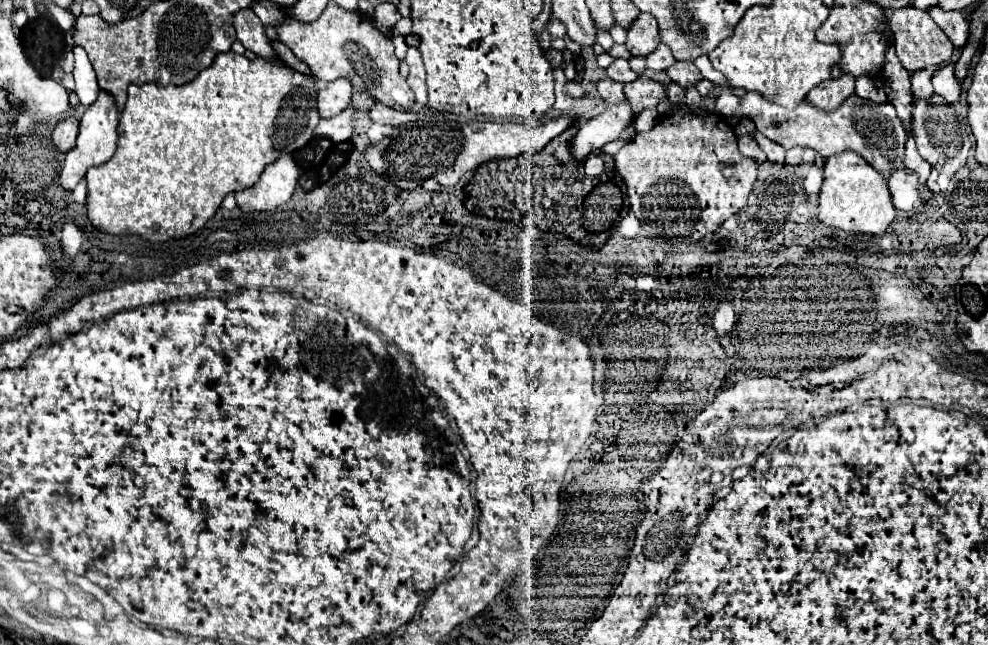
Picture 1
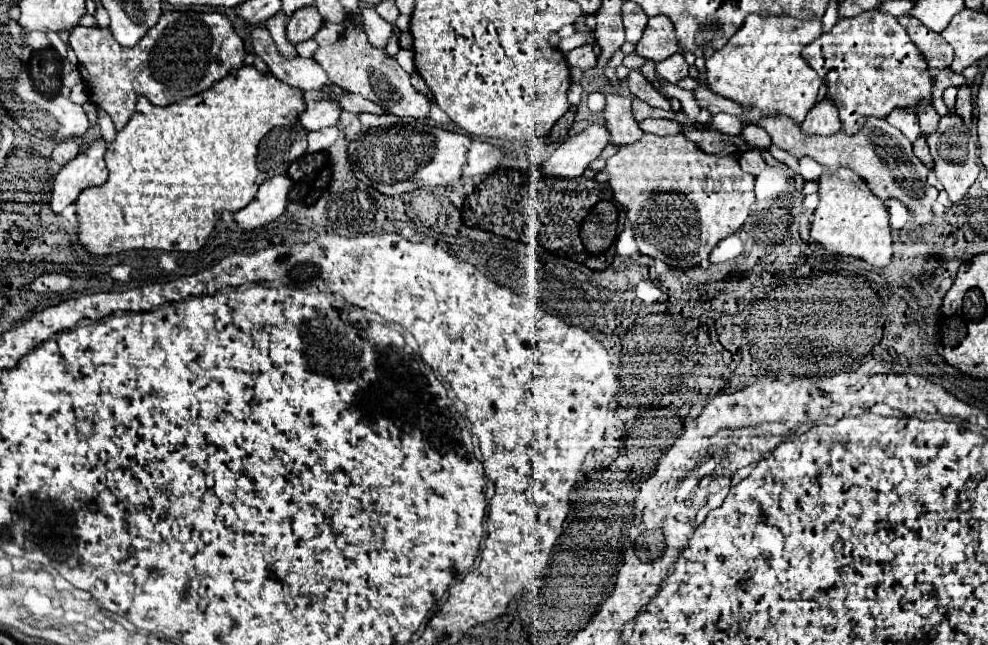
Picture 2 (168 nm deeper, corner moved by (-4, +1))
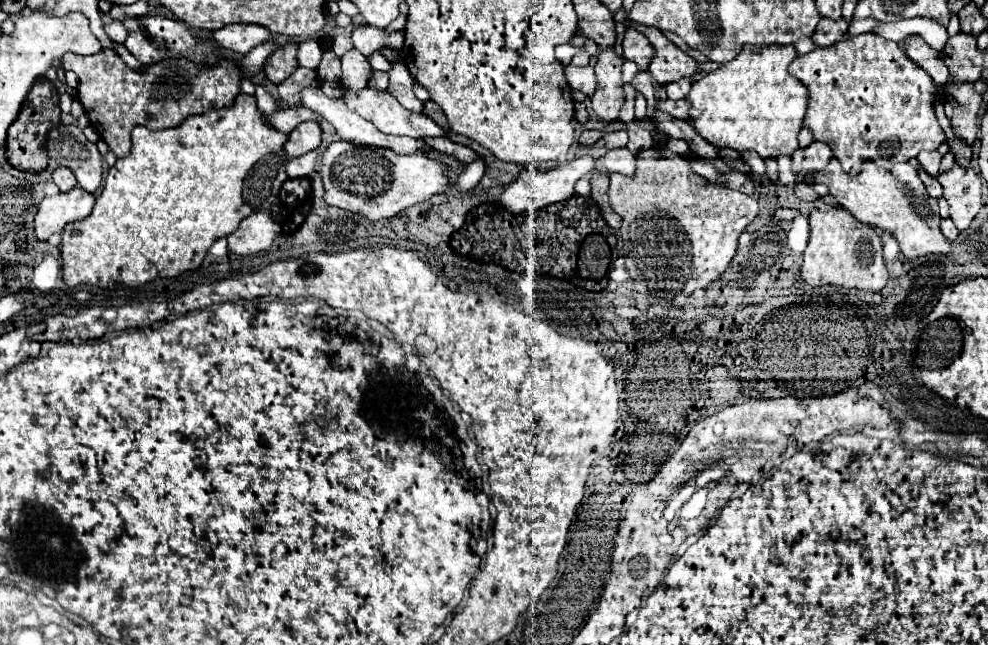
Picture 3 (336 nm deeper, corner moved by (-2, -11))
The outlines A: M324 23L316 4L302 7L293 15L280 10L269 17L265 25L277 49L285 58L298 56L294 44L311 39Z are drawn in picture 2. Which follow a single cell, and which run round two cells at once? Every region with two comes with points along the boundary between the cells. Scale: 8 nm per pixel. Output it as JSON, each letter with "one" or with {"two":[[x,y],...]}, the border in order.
{"A":{"two":[[289,16],[285,30],[288,40],[293,44]]}}

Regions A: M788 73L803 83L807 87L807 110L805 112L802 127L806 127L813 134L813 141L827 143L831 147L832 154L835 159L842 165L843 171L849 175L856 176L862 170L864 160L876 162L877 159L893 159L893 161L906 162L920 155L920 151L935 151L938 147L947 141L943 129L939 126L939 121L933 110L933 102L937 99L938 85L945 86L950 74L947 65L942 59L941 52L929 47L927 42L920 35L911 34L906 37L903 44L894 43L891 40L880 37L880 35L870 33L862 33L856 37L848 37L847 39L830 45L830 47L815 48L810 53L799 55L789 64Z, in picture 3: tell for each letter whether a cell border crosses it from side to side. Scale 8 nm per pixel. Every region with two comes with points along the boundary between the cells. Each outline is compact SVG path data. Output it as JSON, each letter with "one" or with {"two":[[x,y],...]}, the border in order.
{"A":{"two":[[903,44],[903,51],[936,85]]}}

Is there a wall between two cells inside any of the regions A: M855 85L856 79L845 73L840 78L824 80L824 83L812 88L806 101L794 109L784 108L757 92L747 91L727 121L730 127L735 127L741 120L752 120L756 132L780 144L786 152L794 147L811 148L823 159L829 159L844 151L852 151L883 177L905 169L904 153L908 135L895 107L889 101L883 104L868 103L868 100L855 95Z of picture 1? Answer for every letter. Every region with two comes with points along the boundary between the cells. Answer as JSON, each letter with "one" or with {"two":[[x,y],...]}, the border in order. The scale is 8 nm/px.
{"A":{"two":[[854,93],[835,111],[830,113],[819,110],[805,101]]}}

